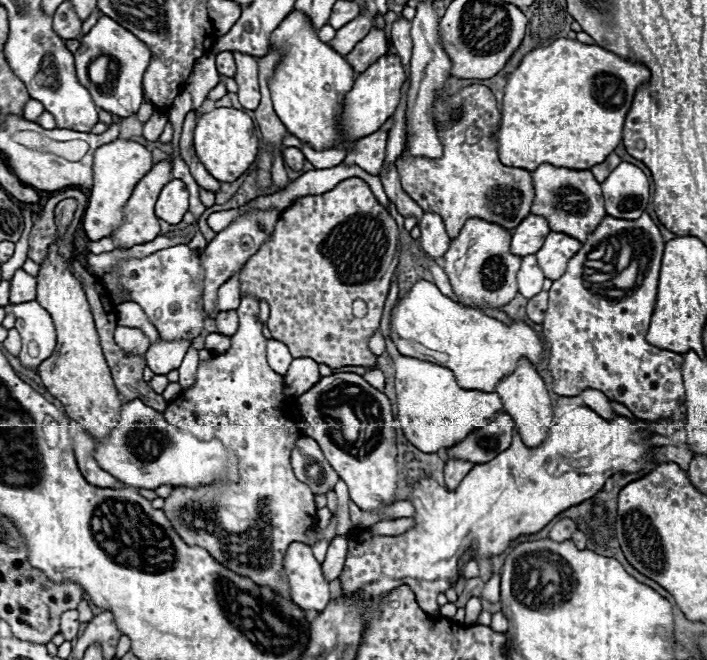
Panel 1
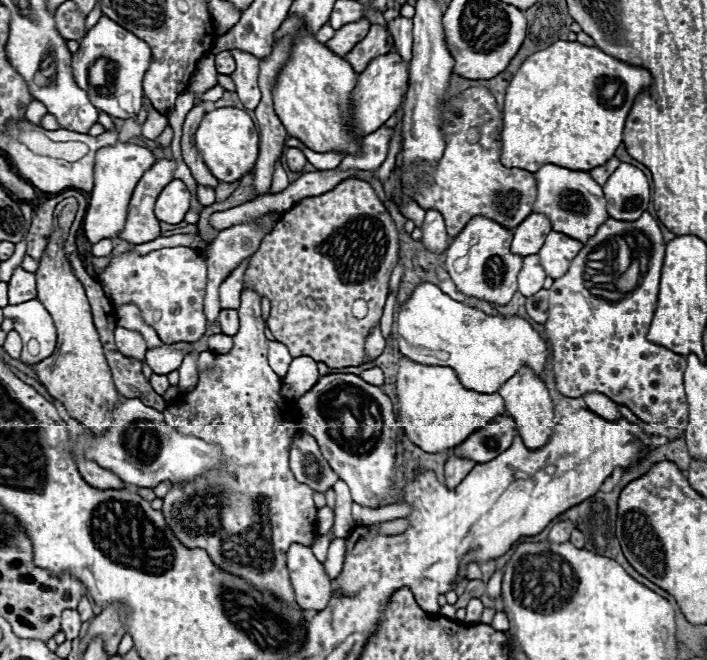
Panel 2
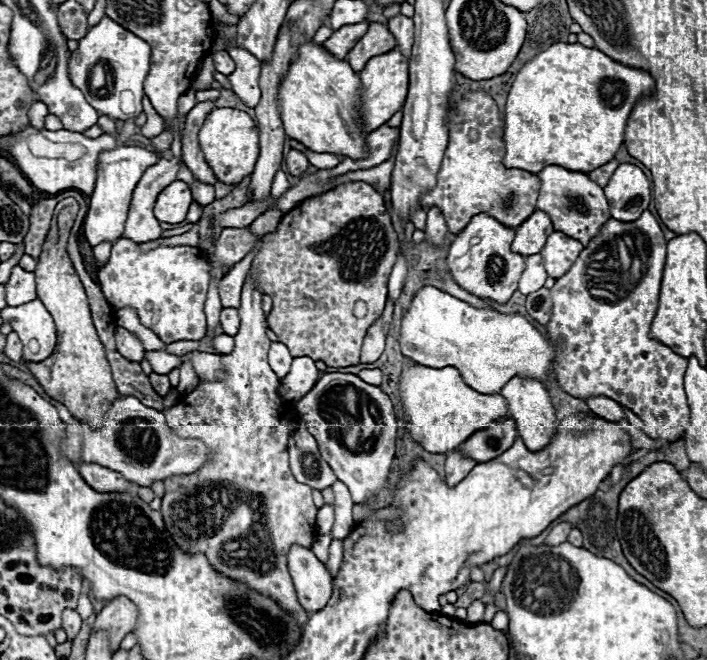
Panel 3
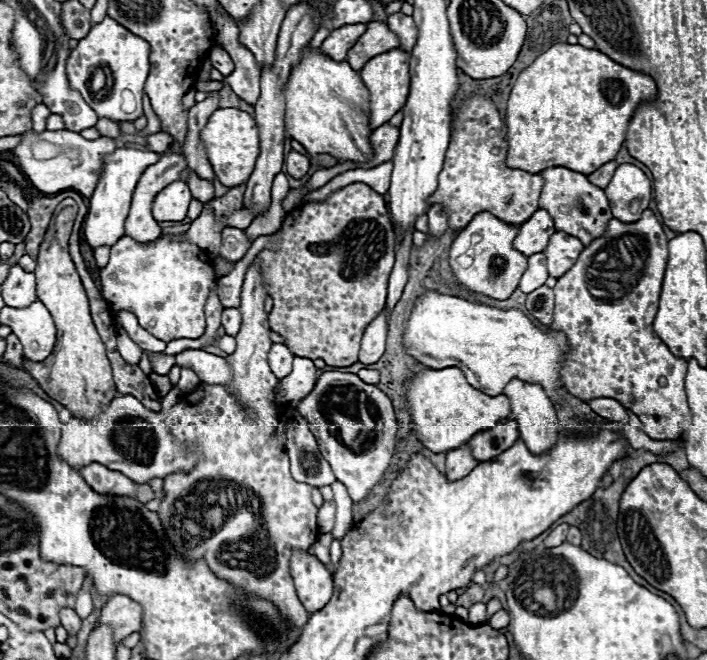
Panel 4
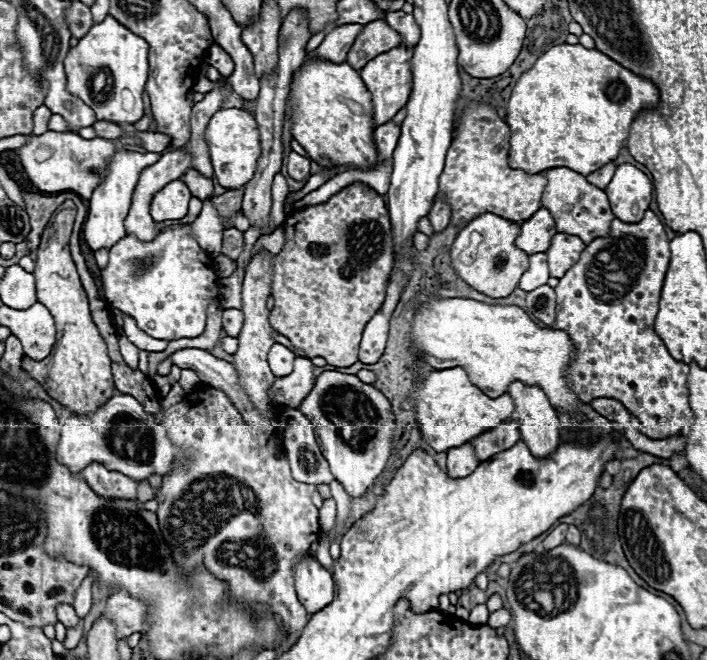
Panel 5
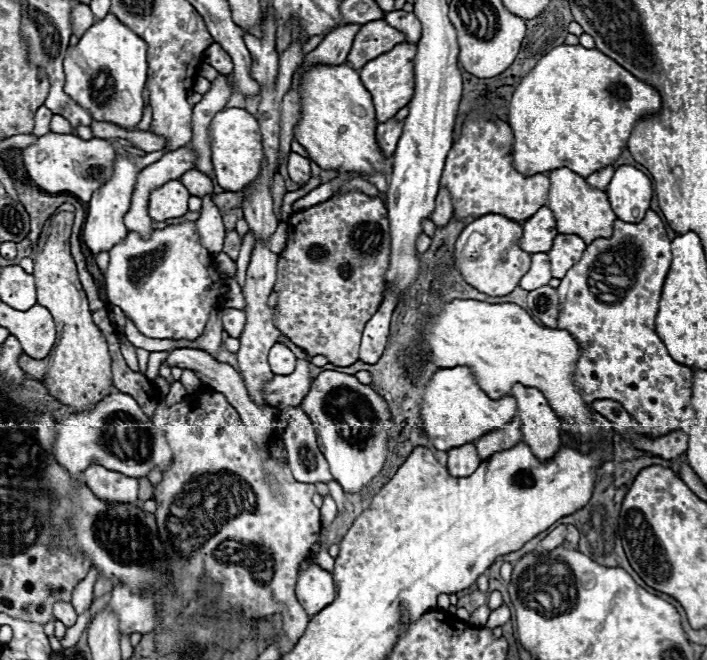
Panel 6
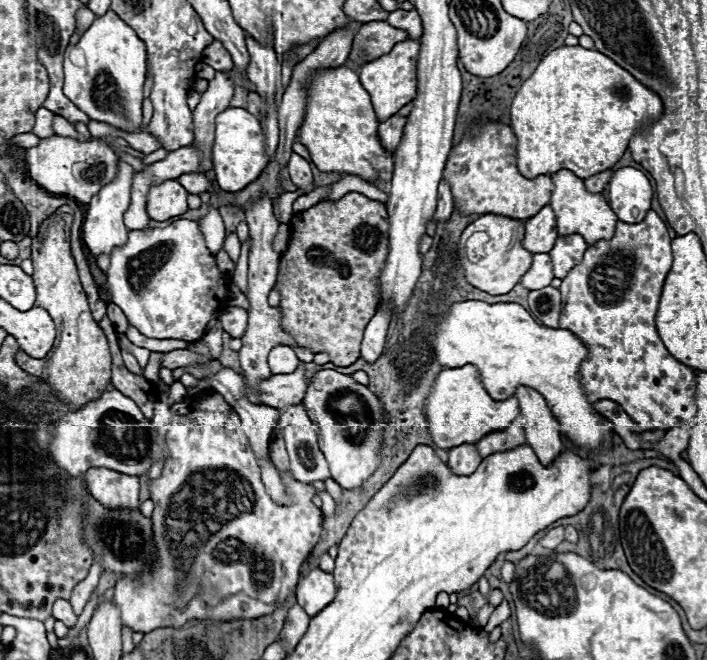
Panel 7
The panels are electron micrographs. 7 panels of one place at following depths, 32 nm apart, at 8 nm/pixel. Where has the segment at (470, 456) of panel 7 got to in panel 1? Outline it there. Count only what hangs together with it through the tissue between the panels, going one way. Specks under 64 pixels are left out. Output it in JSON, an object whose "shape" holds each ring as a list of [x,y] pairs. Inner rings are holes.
{"shape":[[[448,460],[446,468],[444,468],[444,480],[446,480],[446,488],[448,490],[456,490],[458,484],[462,482],[462,478],[472,470],[472,462],[464,462],[464,460]]]}

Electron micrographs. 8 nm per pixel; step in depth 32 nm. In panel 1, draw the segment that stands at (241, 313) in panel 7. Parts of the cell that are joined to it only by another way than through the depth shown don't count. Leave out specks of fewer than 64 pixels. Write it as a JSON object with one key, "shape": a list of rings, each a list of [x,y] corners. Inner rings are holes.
{"shape":[[[220,312],[216,318],[216,328],[218,328],[218,334],[224,334],[224,336],[232,336],[238,328],[238,316],[236,312]]]}

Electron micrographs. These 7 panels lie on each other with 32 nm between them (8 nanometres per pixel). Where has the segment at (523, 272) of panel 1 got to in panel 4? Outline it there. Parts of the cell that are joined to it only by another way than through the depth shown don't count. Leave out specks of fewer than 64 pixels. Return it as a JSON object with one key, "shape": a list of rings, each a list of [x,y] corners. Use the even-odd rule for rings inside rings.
{"shape":[[[532,254],[528,258],[528,268],[520,278],[520,290],[524,294],[530,294],[540,286],[544,286],[546,278],[548,278],[548,270],[544,266],[544,254]]]}

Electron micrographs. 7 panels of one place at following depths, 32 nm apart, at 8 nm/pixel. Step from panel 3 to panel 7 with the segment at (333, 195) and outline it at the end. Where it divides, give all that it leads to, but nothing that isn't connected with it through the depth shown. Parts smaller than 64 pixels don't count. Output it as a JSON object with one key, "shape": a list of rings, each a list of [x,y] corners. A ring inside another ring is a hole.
{"shape":[[[348,192],[346,196],[342,196],[340,200],[326,200],[326,202],[318,202],[316,206],[304,210],[304,212],[296,212],[290,220],[290,240],[288,240],[288,248],[282,252],[280,256],[280,266],[278,266],[278,282],[276,282],[276,290],[280,292],[280,312],[282,312],[282,328],[294,336],[298,346],[308,348],[312,354],[320,354],[326,352],[330,356],[330,362],[336,366],[350,366],[360,358],[360,342],[362,342],[362,334],[366,324],[370,322],[370,318],[376,314],[378,310],[378,302],[380,302],[380,274],[382,268],[386,266],[386,258],[388,258],[388,214],[386,214],[386,206],[378,200],[370,200],[360,192]]]}

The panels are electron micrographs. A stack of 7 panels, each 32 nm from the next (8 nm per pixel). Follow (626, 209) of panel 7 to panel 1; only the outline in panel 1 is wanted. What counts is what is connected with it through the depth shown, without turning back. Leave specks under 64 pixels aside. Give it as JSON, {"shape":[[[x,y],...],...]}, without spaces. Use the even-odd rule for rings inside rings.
{"shape":[[[620,162],[600,186],[606,202],[606,212],[614,218],[636,220],[646,210],[650,184],[638,166]]]}

